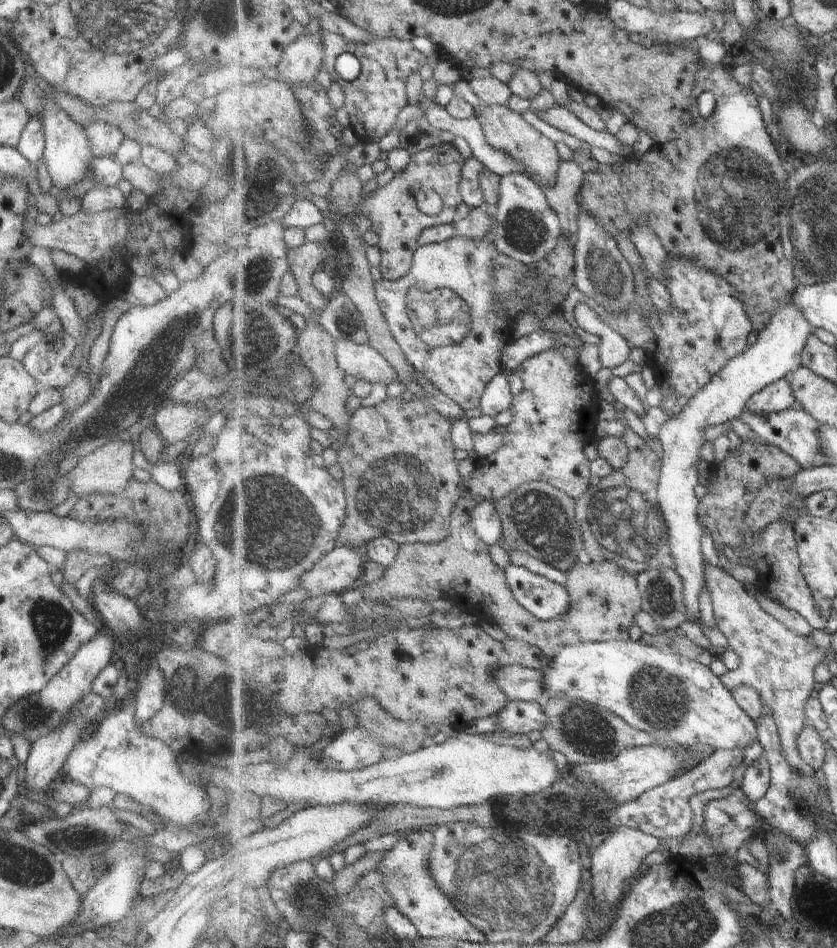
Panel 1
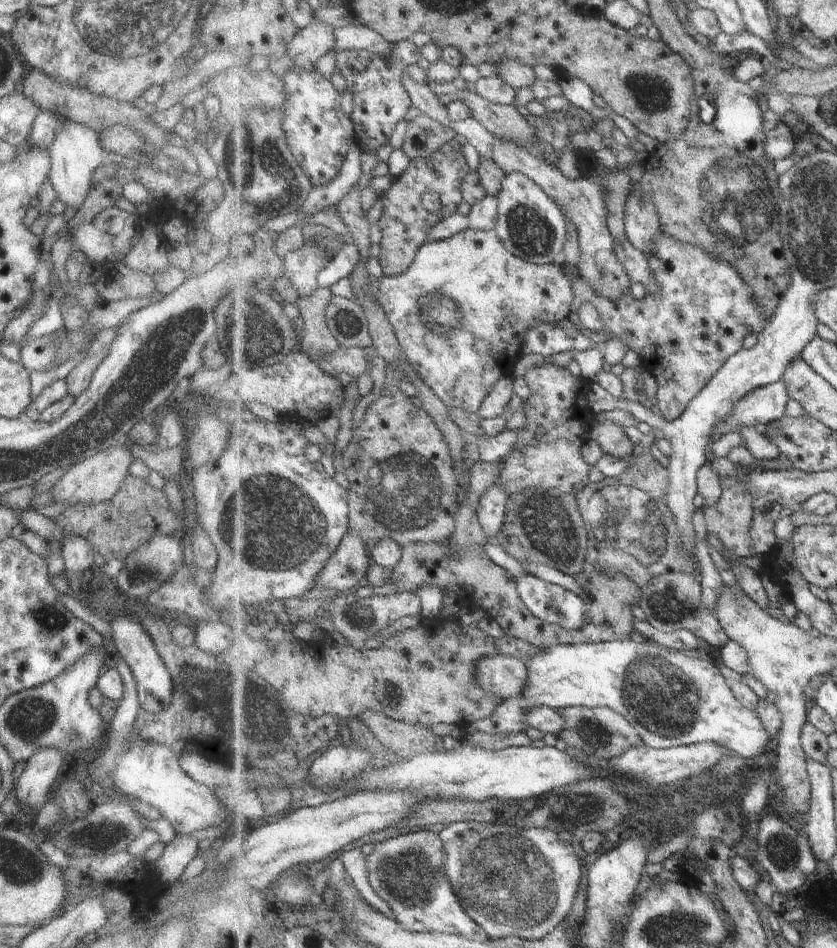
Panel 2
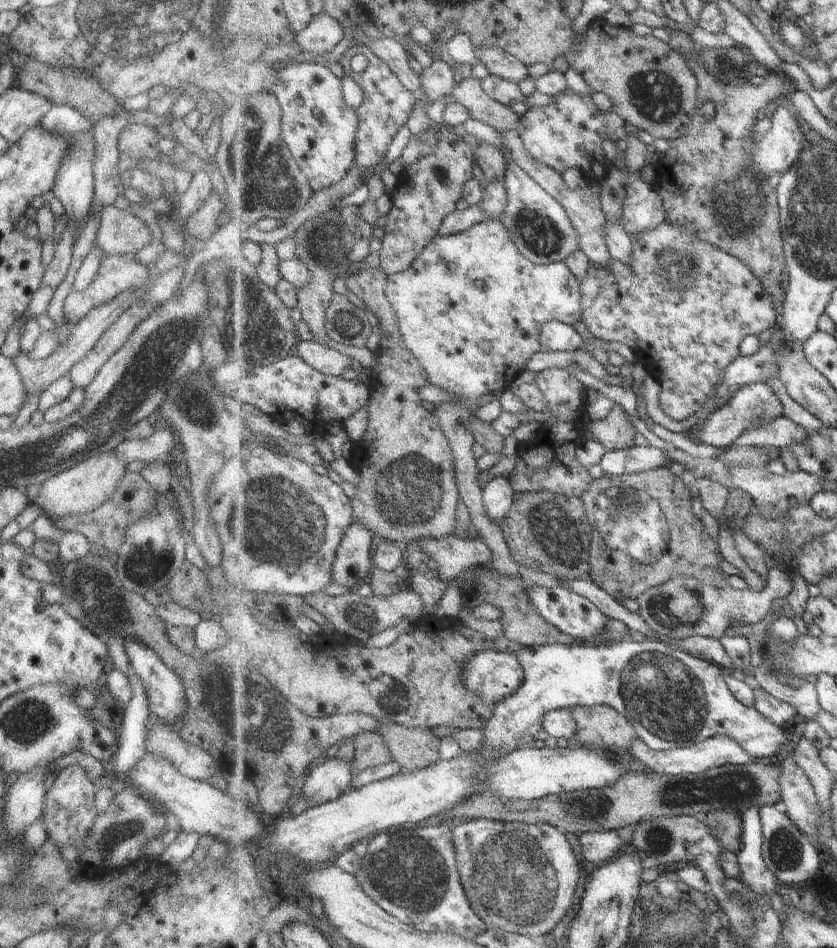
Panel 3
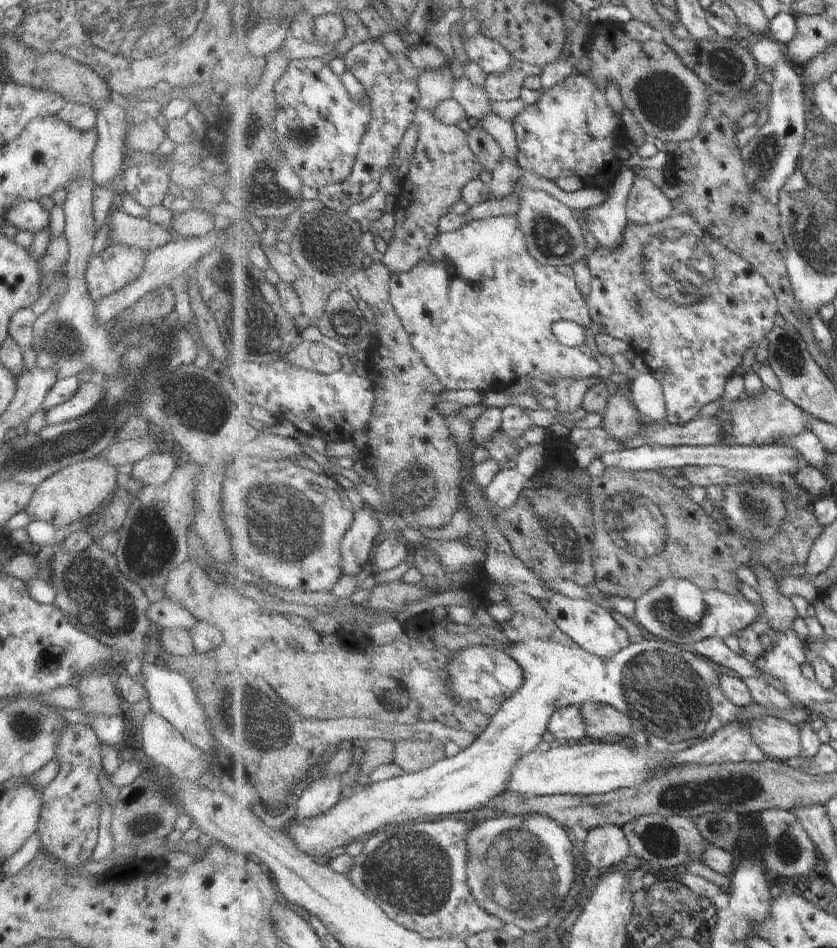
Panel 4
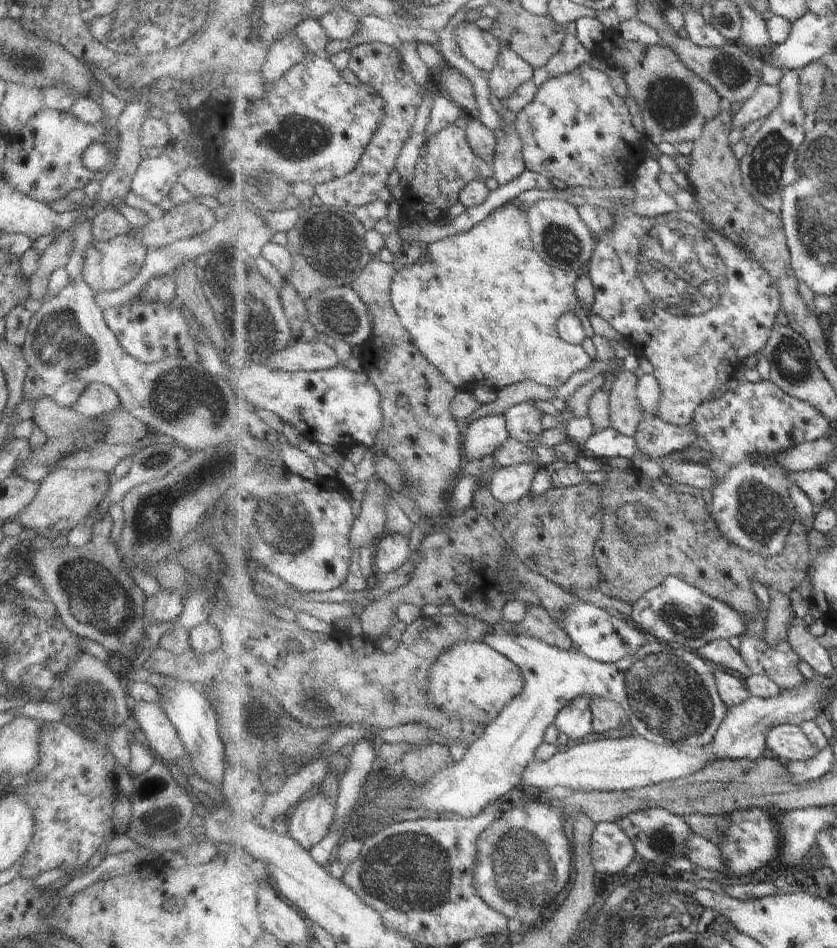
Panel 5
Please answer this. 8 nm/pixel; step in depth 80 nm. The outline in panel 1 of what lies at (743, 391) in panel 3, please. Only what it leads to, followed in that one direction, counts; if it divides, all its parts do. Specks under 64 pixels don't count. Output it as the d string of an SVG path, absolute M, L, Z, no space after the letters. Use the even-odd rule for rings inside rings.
M781 379L758 392L747 402L746 410L764 417L771 413L783 412L793 406L796 396L787 379Z

